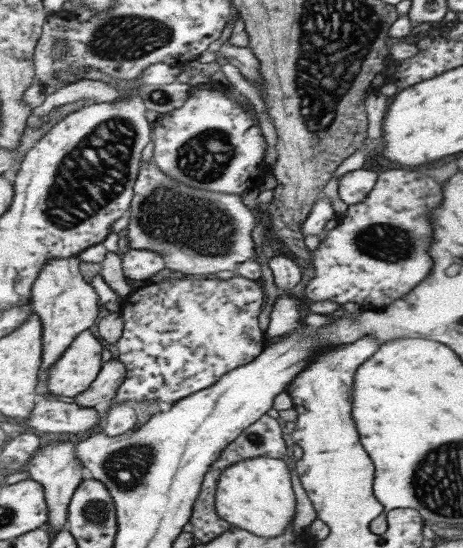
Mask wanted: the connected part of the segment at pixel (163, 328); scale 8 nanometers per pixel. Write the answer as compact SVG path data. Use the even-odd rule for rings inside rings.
M236 275L230 280L220 280L220 279L190 279L190 278L179 278L172 279L169 277L164 278L162 281L158 283L143 283L138 285L136 290L124 300L124 308L122 308L121 313L122 317L124 317L124 330L123 335L120 337L118 344L116 344L120 359L120 362L126 365L126 380L124 380L124 384L120 386L117 398L110 402L110 406L103 405L100 410L100 417L102 417L102 422L98 424L98 426L92 426L90 430L86 430L86 440L88 437L92 435L96 435L96 433L103 432L105 422L107 420L107 412L108 409L113 406L113 404L125 404L125 402L131 403L132 401L148 401L154 400L155 402L163 401L164 403L169 403L173 405L174 403L179 403L180 400L187 398L195 392L203 391L206 388L210 388L215 386L218 383L218 380L221 379L222 376L227 375L228 372L235 370L235 368L242 367L244 364L250 364L254 362L262 352L264 352L264 348L266 348L266 338L265 332L262 332L262 328L260 328L260 322L258 322L258 318L260 318L260 314L262 314L262 310L264 310L266 298L264 294L264 289L262 287L261 282L257 282L255 280L250 280L244 278L243 276Z

